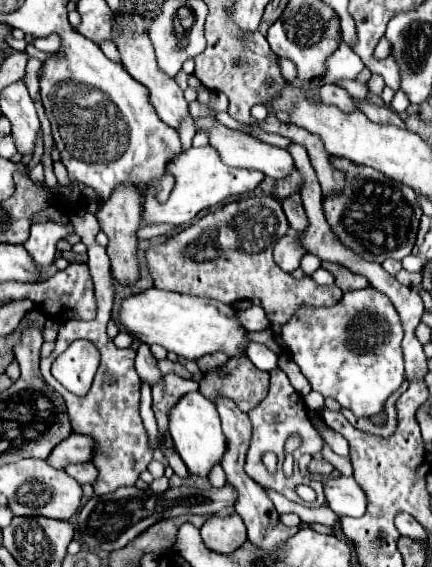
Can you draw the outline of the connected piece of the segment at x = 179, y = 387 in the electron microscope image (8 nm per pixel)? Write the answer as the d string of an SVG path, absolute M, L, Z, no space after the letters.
M168 373L164 379L152 387L152 409L158 421L158 431L164 437L168 433L168 413L170 409L190 391L196 391L198 383L192 379L182 379L176 373Z

